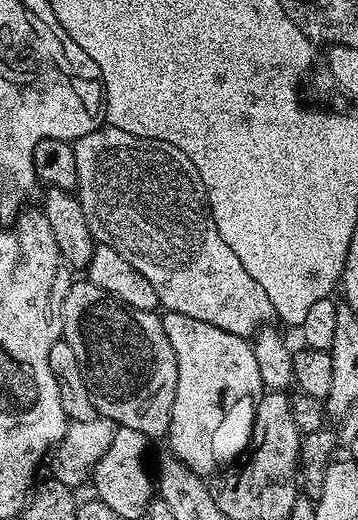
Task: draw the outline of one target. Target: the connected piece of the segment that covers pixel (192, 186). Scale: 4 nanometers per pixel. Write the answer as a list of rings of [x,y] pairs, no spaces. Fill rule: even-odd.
[[[103,126],[96,129],[95,132],[84,134],[79,140],[73,141],[73,145],[76,154],[76,178],[78,179],[76,195],[80,206],[84,206],[84,218],[88,218],[88,230],[92,230],[98,244],[112,246],[112,250],[116,250],[116,254],[120,254],[120,258],[124,258],[124,262],[136,266],[136,270],[140,270],[140,274],[144,274],[144,278],[148,278],[148,282],[152,282],[152,290],[156,290],[156,298],[165,311],[188,314],[188,318],[196,318],[199,322],[220,326],[220,330],[228,330],[228,334],[247,338],[253,337],[256,330],[269,325],[275,319],[274,307],[272,301],[268,299],[268,294],[264,294],[264,286],[260,286],[260,282],[256,282],[256,278],[252,278],[250,269],[240,263],[240,258],[236,258],[236,254],[232,254],[232,246],[228,246],[228,242],[224,242],[224,238],[220,238],[220,230],[216,228],[216,221],[212,221],[210,216],[207,216],[198,177],[194,174],[194,168],[190,166],[189,160],[186,160],[182,153],[174,151],[174,148],[166,147],[166,145],[135,141],[124,130],[109,126]]]

